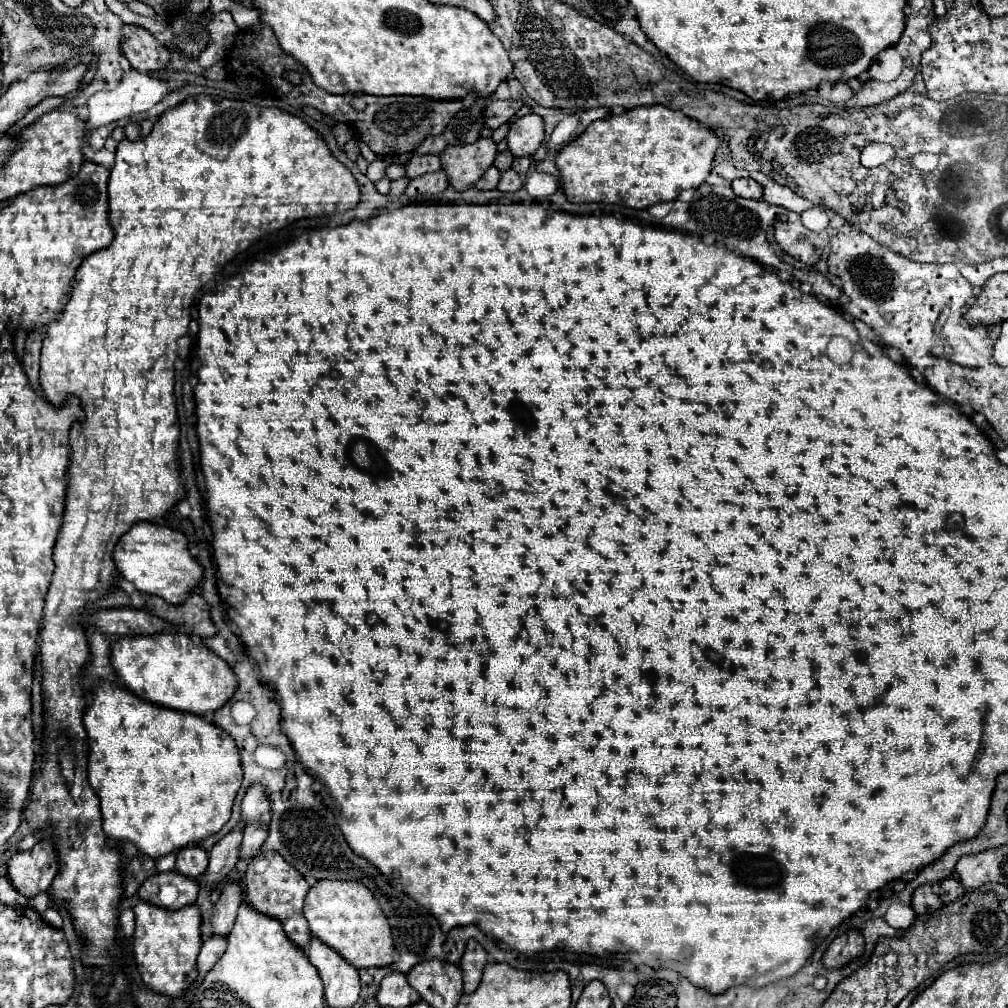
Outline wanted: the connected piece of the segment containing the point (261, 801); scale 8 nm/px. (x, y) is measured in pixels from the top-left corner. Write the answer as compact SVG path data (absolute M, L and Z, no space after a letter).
M252 784L242 800L242 822L246 824L268 824L270 820L270 796L266 786Z

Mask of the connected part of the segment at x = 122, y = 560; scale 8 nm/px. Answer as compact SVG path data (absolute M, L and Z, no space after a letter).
M152 522L134 524L132 530L124 534L116 544L114 560L120 574L140 592L160 596L168 604L182 604L188 598L190 590L194 590L204 578L204 568L190 554L186 536L178 530L164 528Z

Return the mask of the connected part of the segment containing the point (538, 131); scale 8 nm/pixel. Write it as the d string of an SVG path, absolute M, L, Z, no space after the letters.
M526 114L524 118L516 120L510 126L510 132L506 136L508 150L514 158L520 156L532 156L540 144L544 142L544 122L536 114Z

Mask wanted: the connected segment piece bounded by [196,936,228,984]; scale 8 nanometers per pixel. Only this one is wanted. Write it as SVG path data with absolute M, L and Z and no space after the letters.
M212 936L212 938L208 938L208 940L204 942L202 952L200 952L200 956L198 956L198 972L200 972L200 974L198 974L198 982L196 982L196 984L200 984L202 978L206 976L206 972L212 970L212 966L214 966L214 964L218 962L218 958L224 954L226 944L228 944L226 936Z

